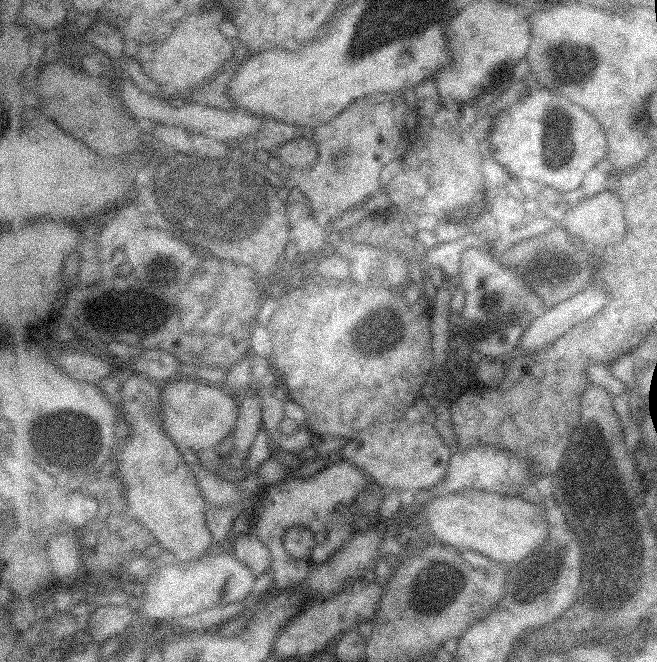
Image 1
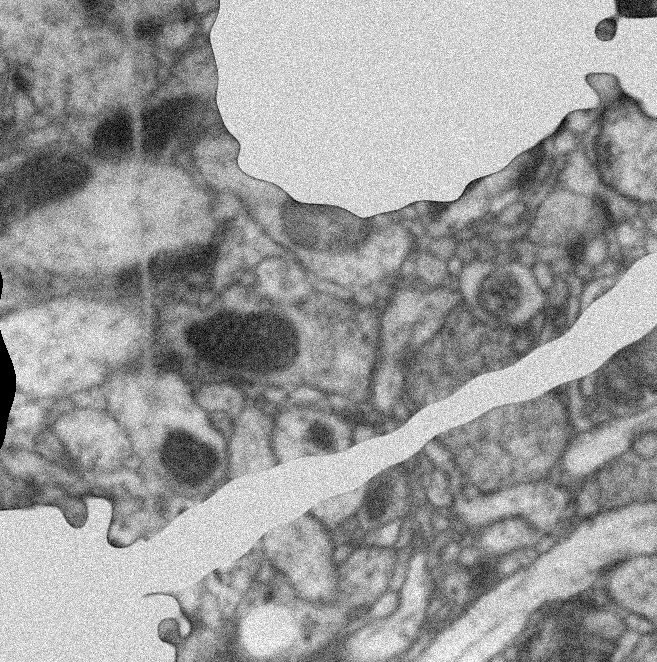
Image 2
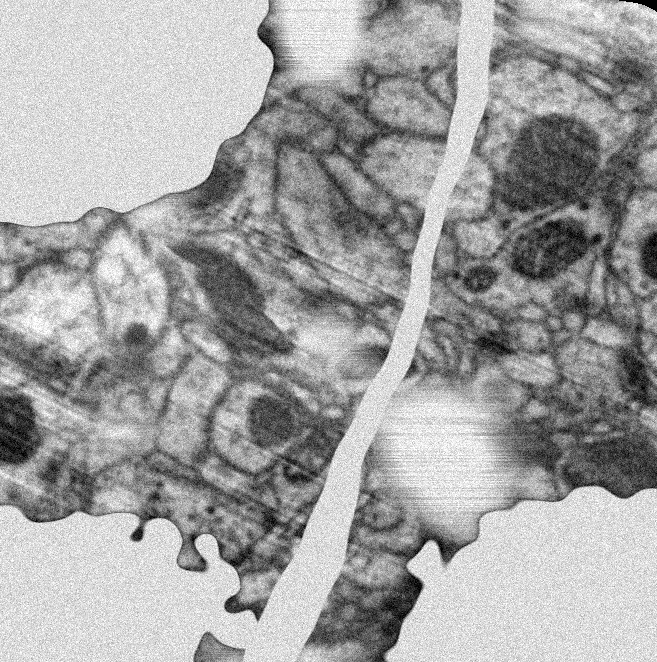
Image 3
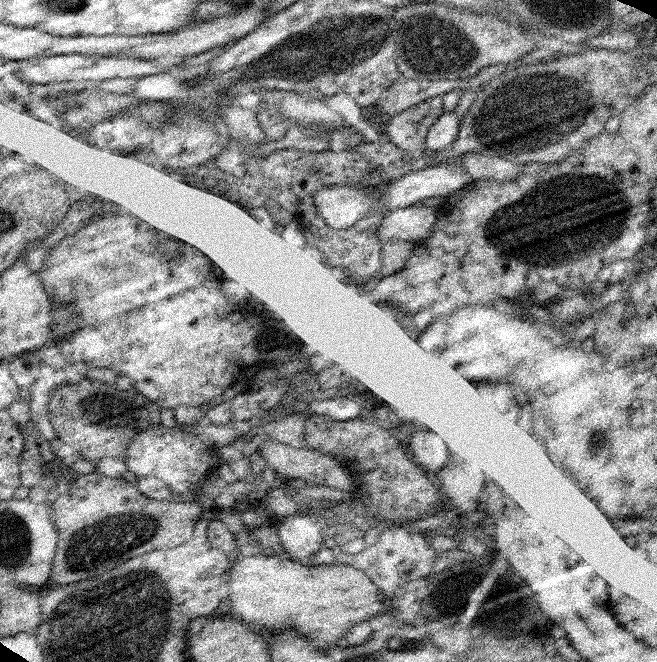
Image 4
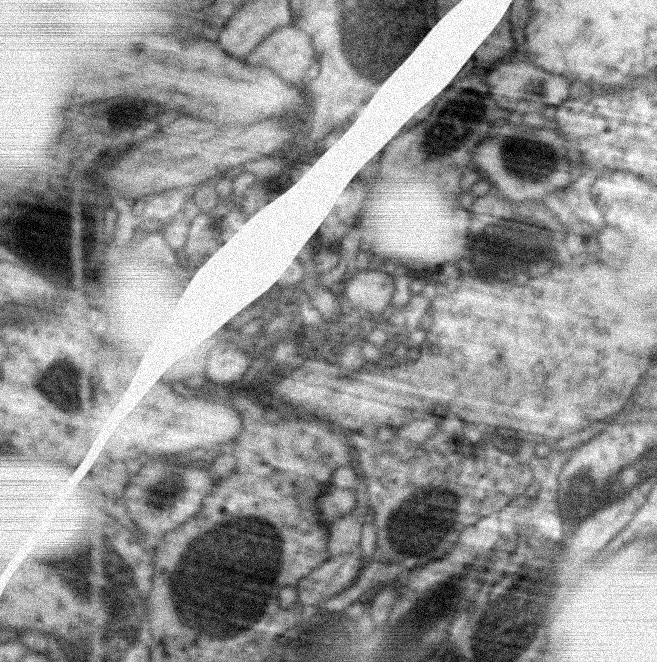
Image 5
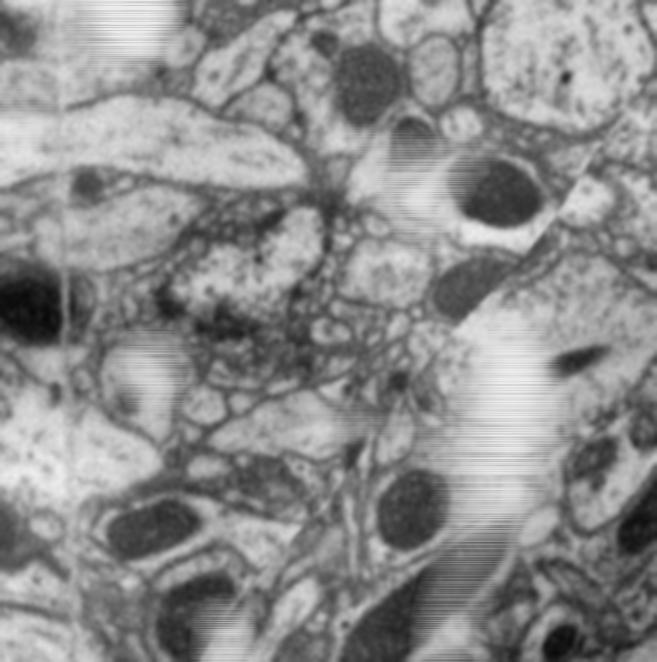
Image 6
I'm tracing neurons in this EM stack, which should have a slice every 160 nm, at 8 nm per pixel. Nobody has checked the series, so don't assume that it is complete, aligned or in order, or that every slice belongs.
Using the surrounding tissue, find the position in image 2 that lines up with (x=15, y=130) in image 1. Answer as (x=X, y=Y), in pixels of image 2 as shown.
(x=139, y=164)

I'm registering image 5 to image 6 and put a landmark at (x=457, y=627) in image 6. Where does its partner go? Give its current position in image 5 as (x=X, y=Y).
(x=463, y=630)

